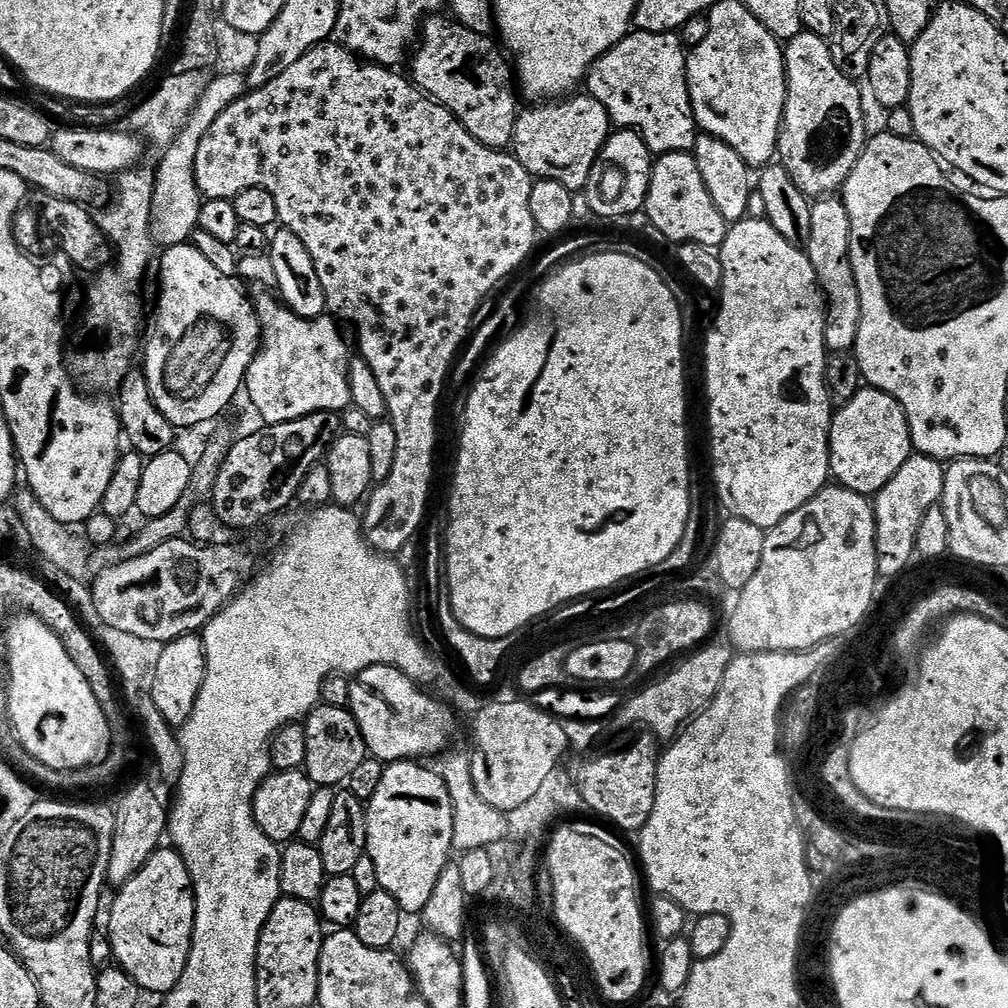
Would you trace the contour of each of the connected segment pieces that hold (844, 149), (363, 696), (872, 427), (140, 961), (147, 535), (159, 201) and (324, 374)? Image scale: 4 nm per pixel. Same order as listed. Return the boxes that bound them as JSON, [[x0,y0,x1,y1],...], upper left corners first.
[[778,30,870,198],[349,664,457,762],[830,386,914,497],[106,847,196,993],[12,424,236,583],[151,72,248,248],[244,294,351,425]]

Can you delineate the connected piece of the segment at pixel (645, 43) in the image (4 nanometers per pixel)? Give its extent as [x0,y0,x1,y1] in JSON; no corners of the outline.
[587,31,698,157]

